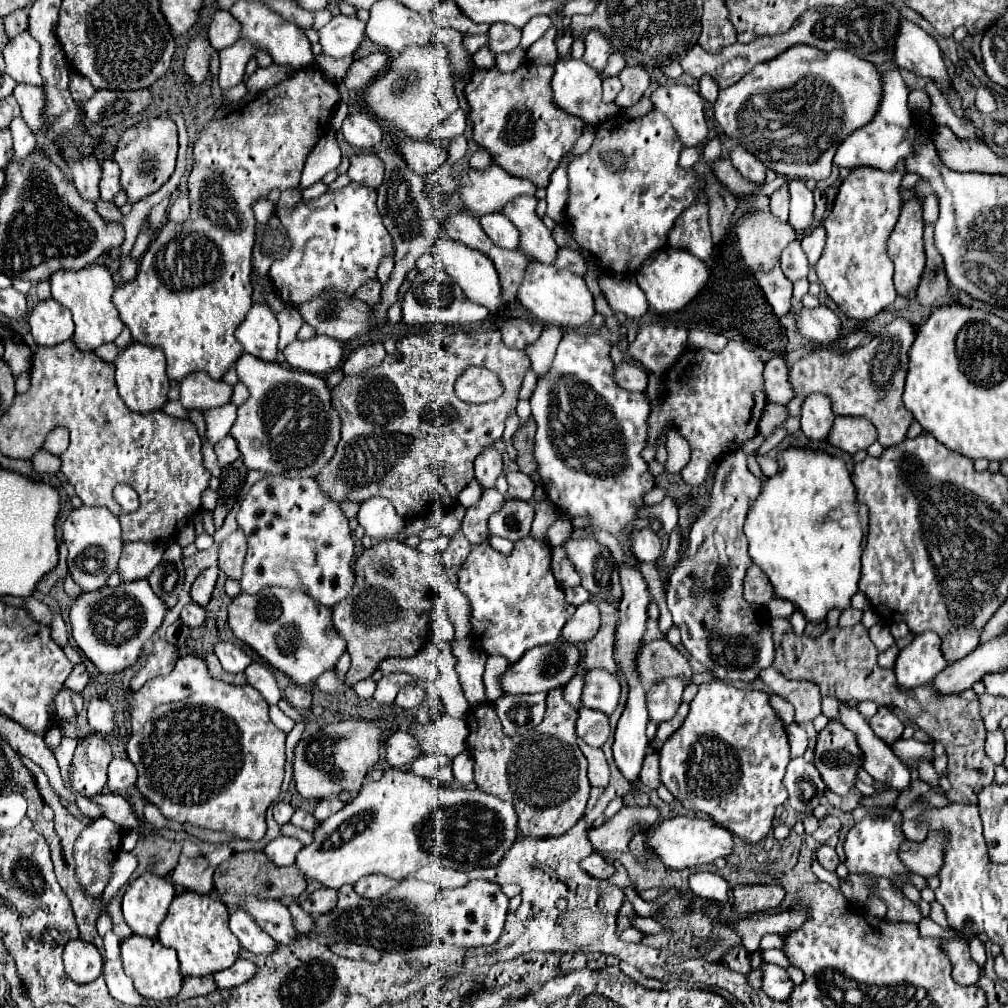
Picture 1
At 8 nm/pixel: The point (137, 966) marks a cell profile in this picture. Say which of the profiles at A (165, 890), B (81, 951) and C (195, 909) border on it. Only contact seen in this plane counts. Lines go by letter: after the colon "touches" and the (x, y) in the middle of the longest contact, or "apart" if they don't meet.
A: touches (144, 936)
B: apart
C: touches (176, 954)

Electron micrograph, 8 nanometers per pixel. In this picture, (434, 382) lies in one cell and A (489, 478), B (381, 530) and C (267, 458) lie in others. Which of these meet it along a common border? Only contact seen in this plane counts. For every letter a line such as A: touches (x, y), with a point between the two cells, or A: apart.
A: touches (477, 456)
B: touches (389, 501)
C: touches (340, 430)

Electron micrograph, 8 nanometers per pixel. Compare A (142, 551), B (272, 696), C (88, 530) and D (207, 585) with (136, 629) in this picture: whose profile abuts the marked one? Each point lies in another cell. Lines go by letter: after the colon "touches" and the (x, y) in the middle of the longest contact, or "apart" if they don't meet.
A: touches (135, 580)
B: apart
C: touches (95, 589)
D: apart

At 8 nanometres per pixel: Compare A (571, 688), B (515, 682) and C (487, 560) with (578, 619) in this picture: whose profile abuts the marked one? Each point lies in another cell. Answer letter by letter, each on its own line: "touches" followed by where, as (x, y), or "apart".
A: apart
B: touches (570, 641)
C: touches (567, 621)

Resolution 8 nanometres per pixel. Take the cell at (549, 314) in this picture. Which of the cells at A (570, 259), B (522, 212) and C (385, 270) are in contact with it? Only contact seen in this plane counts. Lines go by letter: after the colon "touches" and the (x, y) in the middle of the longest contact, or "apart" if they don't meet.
A: touches (568, 270)
B: touches (541, 262)
C: apart

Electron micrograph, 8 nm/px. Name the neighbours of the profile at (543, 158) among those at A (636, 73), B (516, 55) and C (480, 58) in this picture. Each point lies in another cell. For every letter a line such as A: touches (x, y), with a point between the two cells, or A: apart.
A: apart
B: touches (509, 71)
C: touches (482, 67)

